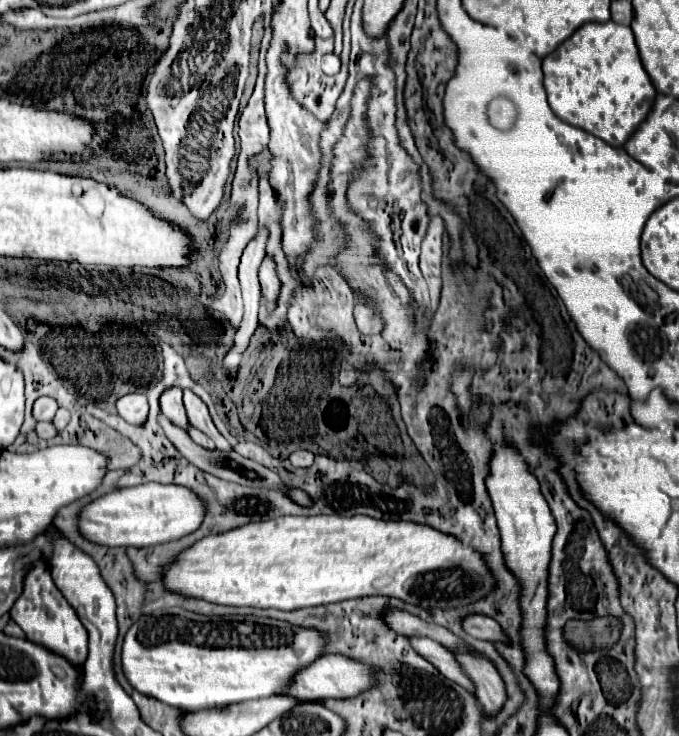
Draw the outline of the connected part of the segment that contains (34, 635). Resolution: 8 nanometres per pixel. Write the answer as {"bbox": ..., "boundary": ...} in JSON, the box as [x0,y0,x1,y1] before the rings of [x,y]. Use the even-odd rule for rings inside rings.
{"bbox":[11,563,87,665],"boundary":[[[37,563],[35,569],[25,579],[25,589],[19,601],[15,601],[15,607],[11,609],[11,619],[25,631],[27,639],[31,643],[37,643],[55,655],[65,657],[73,665],[83,665],[87,659],[87,631],[81,625],[79,617],[75,615],[73,607],[67,603],[67,599],[57,591],[49,567],[45,563]]]}

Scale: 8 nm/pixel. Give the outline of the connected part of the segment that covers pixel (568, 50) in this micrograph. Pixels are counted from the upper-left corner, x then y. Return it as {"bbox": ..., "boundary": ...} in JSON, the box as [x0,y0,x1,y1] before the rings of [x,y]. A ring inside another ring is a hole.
{"bbox":[543,21,657,147],"boundary":[[[615,21],[585,23],[543,59],[543,85],[553,113],[579,129],[621,147],[647,117],[657,95],[643,71],[631,27]]]}

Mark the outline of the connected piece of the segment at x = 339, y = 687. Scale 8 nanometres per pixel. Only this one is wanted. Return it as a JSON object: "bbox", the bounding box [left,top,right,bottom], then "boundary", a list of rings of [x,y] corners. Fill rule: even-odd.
{"bbox":[283,655,373,701],"boundary":[[[327,655],[321,659],[315,659],[309,667],[303,667],[295,671],[291,683],[283,691],[283,695],[289,695],[293,699],[305,699],[305,701],[315,701],[315,699],[347,699],[355,697],[367,687],[373,685],[373,671],[369,667],[363,667],[361,663],[355,663],[353,659],[347,659],[343,655]]]}

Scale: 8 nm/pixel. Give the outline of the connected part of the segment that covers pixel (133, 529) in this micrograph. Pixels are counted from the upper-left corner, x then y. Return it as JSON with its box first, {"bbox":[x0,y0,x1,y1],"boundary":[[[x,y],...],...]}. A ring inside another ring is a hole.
{"bbox":[77,483,203,547],"boundary":[[[145,483],[129,489],[115,489],[87,503],[77,521],[81,537],[103,547],[153,547],[181,539],[203,521],[201,499],[181,485]]]}

